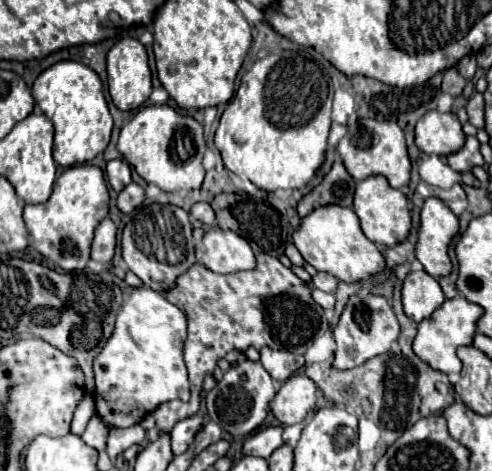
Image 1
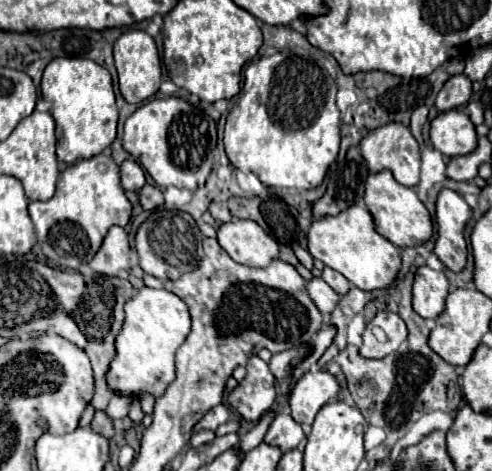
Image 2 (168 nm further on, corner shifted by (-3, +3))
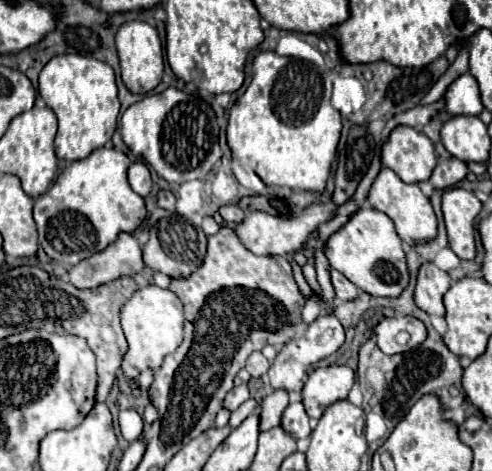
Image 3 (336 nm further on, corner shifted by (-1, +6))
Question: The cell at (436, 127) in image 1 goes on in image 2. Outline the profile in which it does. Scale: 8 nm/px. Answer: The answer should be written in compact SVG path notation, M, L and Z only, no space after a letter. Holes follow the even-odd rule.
M446 110L430 122L430 142L450 158L468 154L476 148L476 130L464 112Z

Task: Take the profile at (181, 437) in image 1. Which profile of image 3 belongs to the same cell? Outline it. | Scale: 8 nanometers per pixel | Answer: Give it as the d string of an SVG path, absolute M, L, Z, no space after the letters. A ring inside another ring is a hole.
M242 383L240 387L232 387L232 391L230 391L230 393L226 395L226 399L224 399L224 407L230 409L230 411L234 411L234 409L238 409L248 397L250 397L250 391L248 391L248 385L246 385L246 383Z

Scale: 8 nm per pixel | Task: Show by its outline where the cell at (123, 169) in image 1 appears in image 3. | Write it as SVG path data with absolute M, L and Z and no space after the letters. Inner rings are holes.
M136 161L136 163L130 165L130 169L128 169L128 181L130 181L130 187L132 187L138 195L142 195L142 197L146 197L146 195L152 191L150 169L148 169L148 165L142 163L142 161Z

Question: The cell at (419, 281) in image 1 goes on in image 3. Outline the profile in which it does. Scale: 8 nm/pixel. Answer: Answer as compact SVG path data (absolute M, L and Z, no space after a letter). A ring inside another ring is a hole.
M424 263L418 273L418 283L416 283L416 293L414 301L416 305L426 311L428 315L438 315L444 317L444 293L450 289L450 275L442 269L438 269L434 263Z

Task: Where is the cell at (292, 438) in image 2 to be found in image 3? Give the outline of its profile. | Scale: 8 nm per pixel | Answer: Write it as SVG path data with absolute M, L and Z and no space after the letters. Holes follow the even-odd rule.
M294 401L286 407L284 415L282 415L282 427L292 433L296 439L304 439L312 433L312 427L310 427L310 417L306 415L304 411L304 405L302 401Z

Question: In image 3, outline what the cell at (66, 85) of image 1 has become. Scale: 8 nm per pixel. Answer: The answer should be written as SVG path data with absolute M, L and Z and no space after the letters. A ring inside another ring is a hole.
M76 53L52 57L40 73L38 89L40 97L58 117L58 133L54 141L58 159L80 161L112 139L116 131L120 101L114 69L108 63Z

